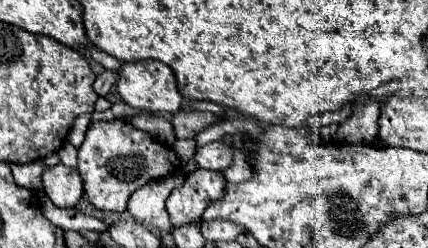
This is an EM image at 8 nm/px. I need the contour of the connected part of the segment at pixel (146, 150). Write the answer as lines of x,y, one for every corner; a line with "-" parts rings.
126,120
92,122
86,140
78,148
78,174
84,186
84,198
100,210
124,212
130,196
146,182
168,176
180,166
172,148
156,142
148,132
134,128

